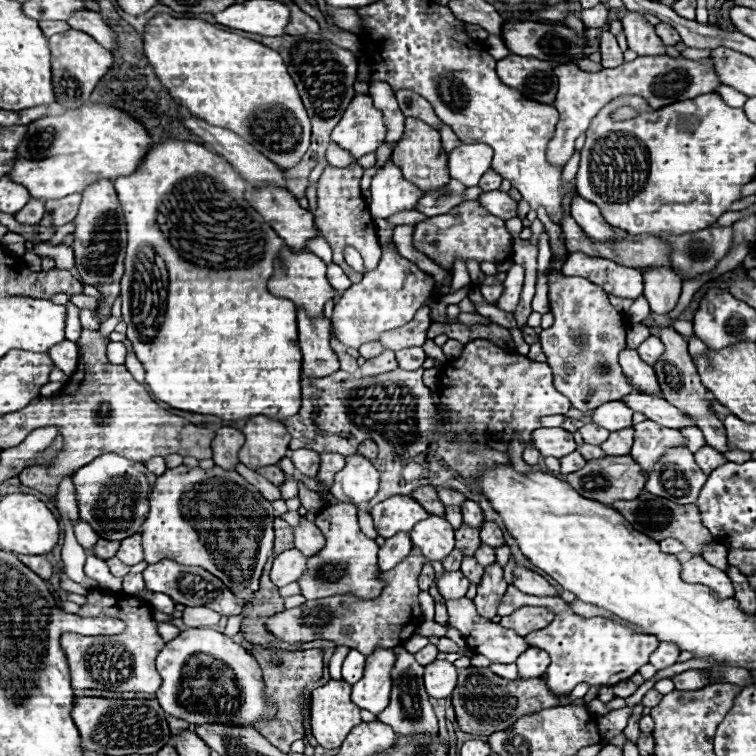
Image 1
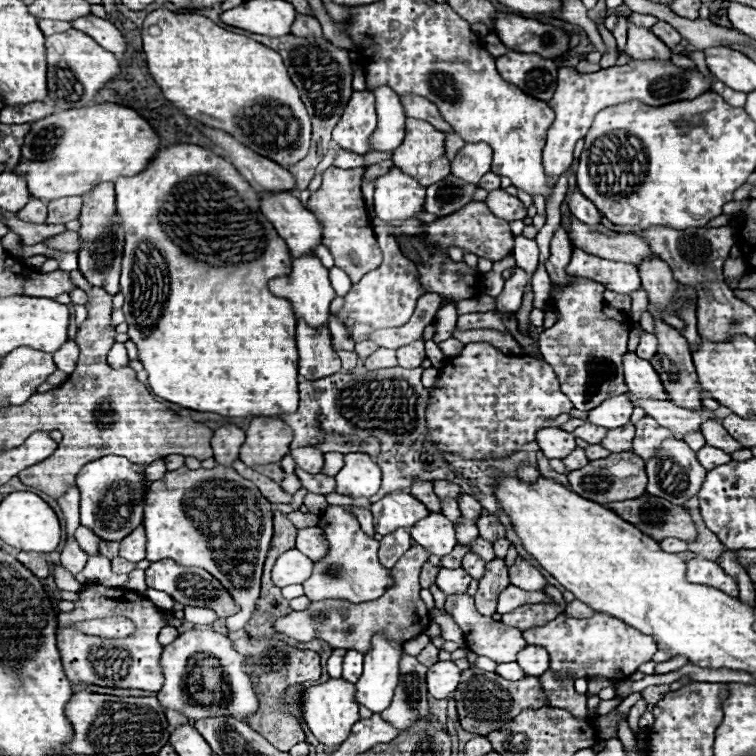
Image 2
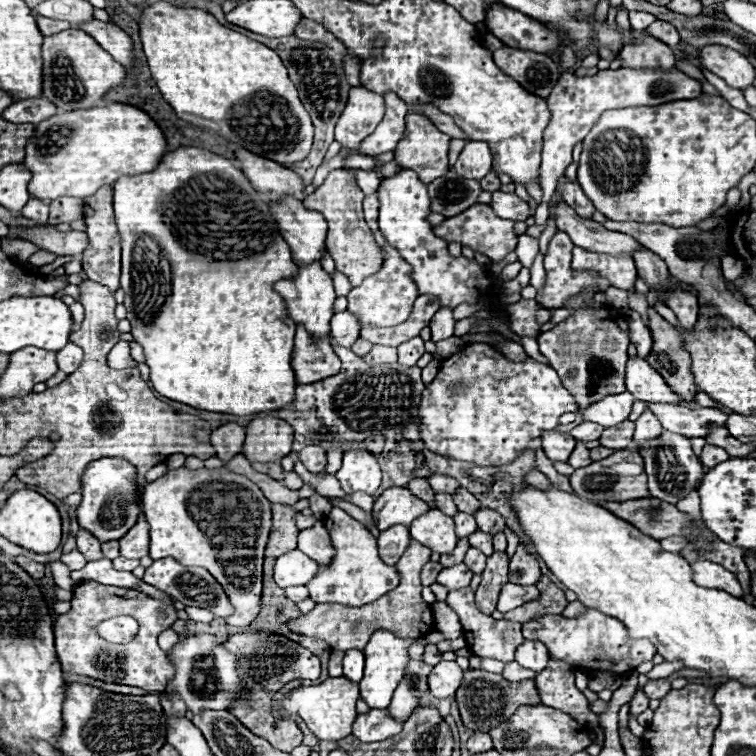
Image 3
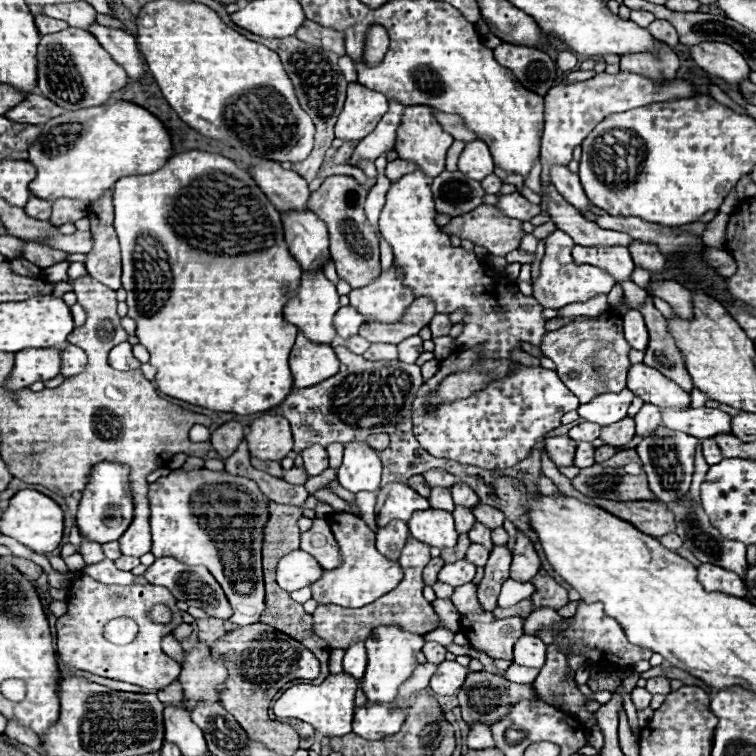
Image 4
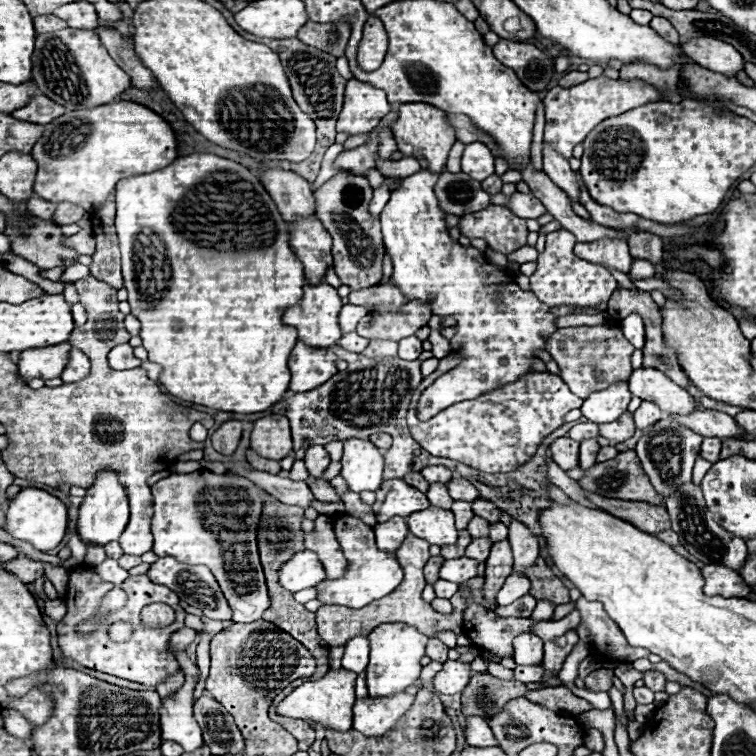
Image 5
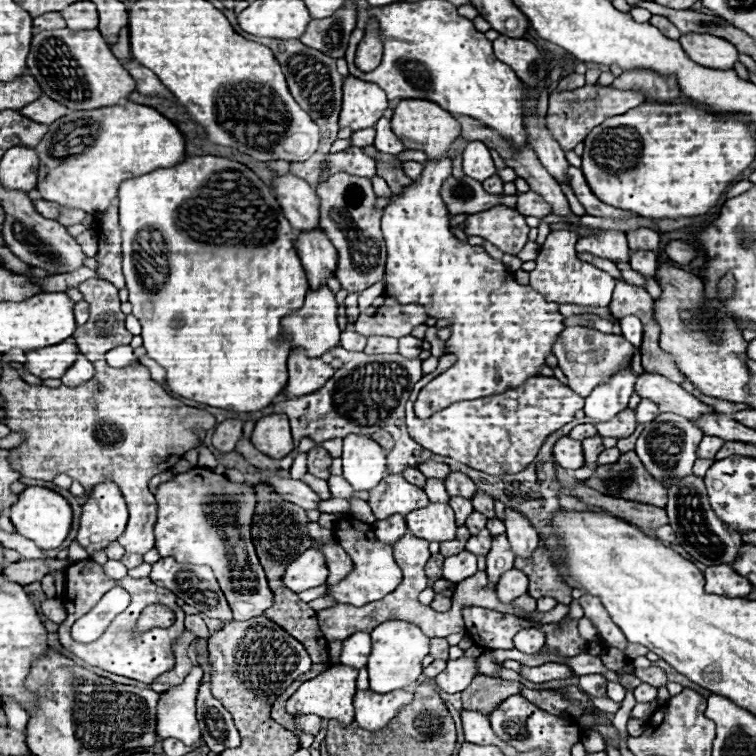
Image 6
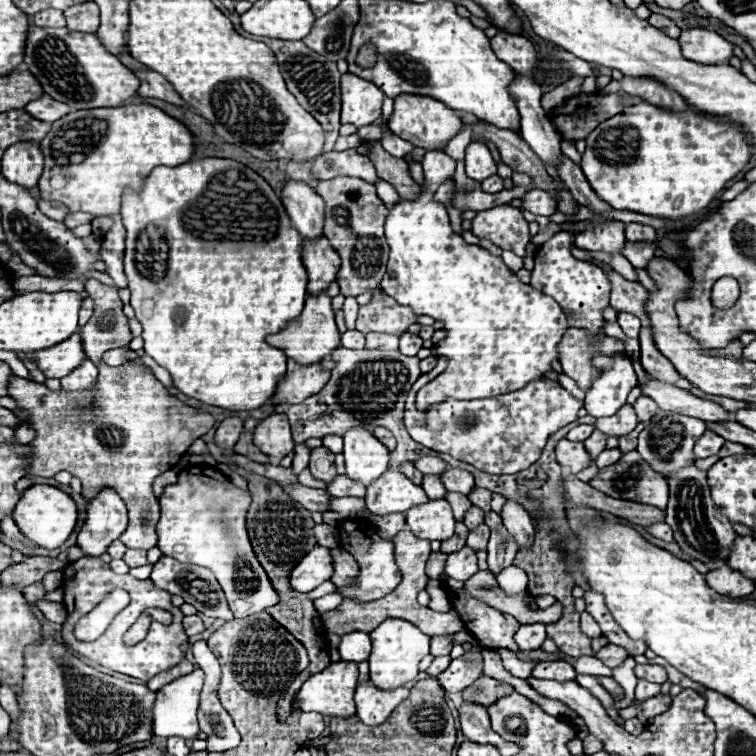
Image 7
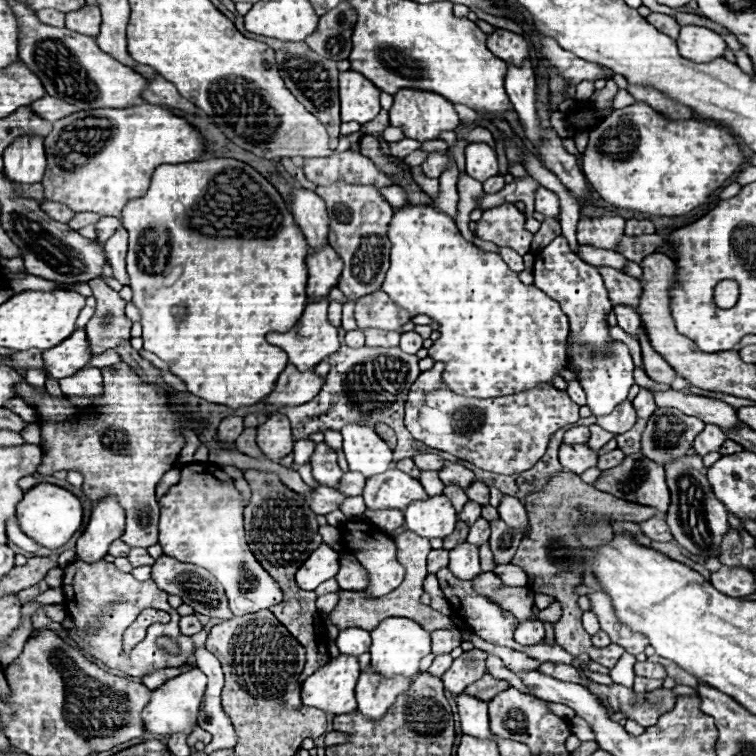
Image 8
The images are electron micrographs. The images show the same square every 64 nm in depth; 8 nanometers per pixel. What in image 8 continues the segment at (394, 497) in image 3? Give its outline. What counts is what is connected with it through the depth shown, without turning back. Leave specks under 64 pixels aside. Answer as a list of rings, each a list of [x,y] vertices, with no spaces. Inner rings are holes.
[[[388,468],[386,472],[370,476],[370,480],[366,480],[362,498],[368,508],[404,510],[412,500],[426,500],[428,496],[418,480],[414,480],[406,472]]]

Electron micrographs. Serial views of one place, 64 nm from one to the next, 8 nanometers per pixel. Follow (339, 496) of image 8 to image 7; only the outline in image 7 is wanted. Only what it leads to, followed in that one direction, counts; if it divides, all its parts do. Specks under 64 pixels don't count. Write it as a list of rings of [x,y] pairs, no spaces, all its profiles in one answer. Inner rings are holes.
[[[302,484],[296,486],[284,486],[286,494],[290,494],[296,502],[300,502],[306,510],[310,512],[328,512],[330,502],[334,500],[334,496],[324,488],[324,490],[316,490],[316,488],[308,488]]]

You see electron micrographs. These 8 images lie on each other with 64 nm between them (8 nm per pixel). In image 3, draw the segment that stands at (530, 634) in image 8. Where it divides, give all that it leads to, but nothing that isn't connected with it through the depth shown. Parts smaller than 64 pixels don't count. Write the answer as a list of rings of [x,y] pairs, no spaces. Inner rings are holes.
[[[524,640],[524,644],[518,646],[516,662],[522,668],[540,672],[548,664],[548,648],[544,644],[538,644],[536,640]]]

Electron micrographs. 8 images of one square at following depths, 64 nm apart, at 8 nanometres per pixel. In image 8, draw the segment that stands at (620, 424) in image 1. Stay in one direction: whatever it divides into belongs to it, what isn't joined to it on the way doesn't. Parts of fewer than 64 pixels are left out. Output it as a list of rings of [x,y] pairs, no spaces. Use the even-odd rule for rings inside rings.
[[[558,236],[536,254],[534,286],[554,298],[570,318],[570,356],[572,364],[578,368],[578,382],[588,396],[590,410],[594,416],[610,414],[626,400],[628,390],[634,384],[634,364],[626,344],[610,338],[608,314],[612,304],[602,276],[598,274],[596,266],[586,264],[570,250],[564,236]]]

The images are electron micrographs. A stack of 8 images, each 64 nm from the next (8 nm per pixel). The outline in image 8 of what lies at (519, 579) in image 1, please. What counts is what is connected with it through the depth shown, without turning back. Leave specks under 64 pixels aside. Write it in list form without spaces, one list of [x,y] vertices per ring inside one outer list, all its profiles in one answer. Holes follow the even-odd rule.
[[[504,494],[504,496],[502,496],[502,502],[500,502],[500,506],[498,506],[498,512],[500,512],[500,518],[502,518],[508,526],[520,528],[520,530],[526,530],[526,528],[528,528],[526,510],[524,510],[524,504],[522,504],[518,498]]]

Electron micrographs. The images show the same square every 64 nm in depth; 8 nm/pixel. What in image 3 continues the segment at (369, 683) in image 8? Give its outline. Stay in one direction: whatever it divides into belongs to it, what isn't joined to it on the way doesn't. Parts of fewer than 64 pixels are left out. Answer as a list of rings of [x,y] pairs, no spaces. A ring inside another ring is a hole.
[[[370,708],[366,714],[358,714],[352,724],[352,734],[360,742],[380,742],[402,732],[402,722],[388,716],[386,710]]]

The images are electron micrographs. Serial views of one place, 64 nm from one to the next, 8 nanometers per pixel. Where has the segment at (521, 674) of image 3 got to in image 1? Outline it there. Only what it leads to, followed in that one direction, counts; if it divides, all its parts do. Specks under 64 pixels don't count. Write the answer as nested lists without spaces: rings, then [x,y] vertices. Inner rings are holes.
[[[492,662],[490,664],[490,670],[506,680],[518,680],[518,668],[516,664],[498,664],[498,662]]]

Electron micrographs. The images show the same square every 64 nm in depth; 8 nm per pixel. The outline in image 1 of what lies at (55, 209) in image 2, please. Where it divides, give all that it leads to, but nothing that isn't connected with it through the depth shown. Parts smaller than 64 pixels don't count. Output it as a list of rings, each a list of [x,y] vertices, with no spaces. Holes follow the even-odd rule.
[[[70,194],[60,200],[48,200],[46,202],[46,214],[42,218],[42,226],[64,226],[72,222],[78,214],[82,196],[80,194]]]

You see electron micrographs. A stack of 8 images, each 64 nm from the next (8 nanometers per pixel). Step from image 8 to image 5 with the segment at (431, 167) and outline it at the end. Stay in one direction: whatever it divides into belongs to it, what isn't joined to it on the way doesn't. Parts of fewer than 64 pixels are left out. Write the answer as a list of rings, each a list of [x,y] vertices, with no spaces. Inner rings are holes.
[[[420,170],[418,174],[404,178],[402,184],[392,192],[388,204],[384,206],[380,214],[382,222],[382,236],[386,244],[386,252],[392,260],[392,284],[406,296],[406,300],[420,300],[426,302],[432,308],[432,314],[436,316],[454,316],[454,314],[466,314],[470,318],[460,318],[456,322],[456,334],[452,338],[452,350],[460,352],[464,360],[452,368],[450,372],[442,374],[434,384],[430,384],[420,400],[418,400],[418,418],[430,420],[436,416],[442,408],[448,408],[450,404],[472,400],[474,396],[492,392],[494,388],[502,388],[506,384],[512,384],[514,380],[526,376],[532,372],[532,364],[538,360],[536,352],[546,350],[546,340],[558,330],[554,314],[550,314],[550,306],[542,304],[534,292],[524,292],[514,284],[514,278],[506,274],[504,268],[488,262],[484,258],[484,252],[474,246],[462,246],[456,240],[450,238],[444,216],[438,208],[438,198],[434,196],[434,184],[438,182],[442,172],[426,172]]]

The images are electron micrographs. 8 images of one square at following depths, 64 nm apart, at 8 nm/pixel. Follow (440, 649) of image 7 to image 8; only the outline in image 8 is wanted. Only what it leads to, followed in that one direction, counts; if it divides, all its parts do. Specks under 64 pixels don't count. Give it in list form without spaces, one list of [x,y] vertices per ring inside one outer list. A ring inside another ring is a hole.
[[[458,628],[432,632],[432,654],[450,654],[462,642],[462,632]]]

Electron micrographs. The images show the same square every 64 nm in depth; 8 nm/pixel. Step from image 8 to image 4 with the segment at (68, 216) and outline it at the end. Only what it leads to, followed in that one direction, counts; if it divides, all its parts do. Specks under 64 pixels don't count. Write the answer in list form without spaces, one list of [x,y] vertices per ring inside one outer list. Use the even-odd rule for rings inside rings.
[[[32,196],[26,204],[26,214],[32,216],[32,218],[38,218],[38,220],[48,220],[50,218],[50,212],[52,212],[52,204],[42,200],[42,198],[36,198]]]

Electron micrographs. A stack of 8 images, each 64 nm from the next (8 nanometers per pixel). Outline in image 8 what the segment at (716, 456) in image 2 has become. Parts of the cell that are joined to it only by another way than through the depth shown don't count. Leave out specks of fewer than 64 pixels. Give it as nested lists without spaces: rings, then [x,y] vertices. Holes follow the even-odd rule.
[[[706,424],[706,428],[696,436],[692,448],[694,448],[700,456],[704,456],[704,454],[708,454],[708,452],[716,452],[724,442],[726,442],[726,434],[724,434],[718,426]]]

